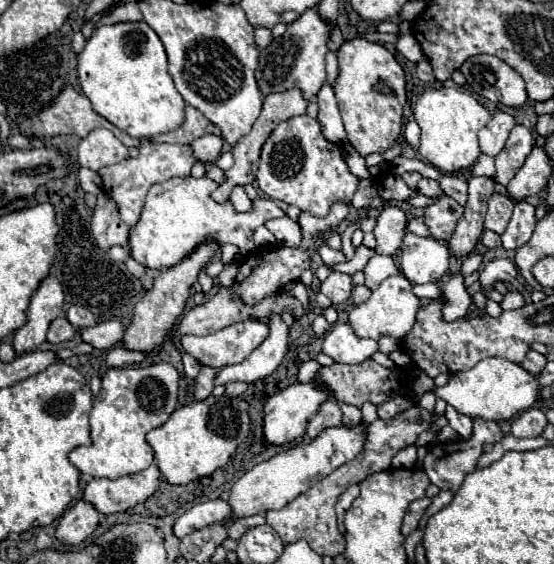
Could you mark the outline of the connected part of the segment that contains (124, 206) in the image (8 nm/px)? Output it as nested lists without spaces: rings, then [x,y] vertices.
[[[141,141],[139,157],[125,159],[121,163],[103,167],[103,169],[99,169],[99,175],[103,179],[103,191],[117,203],[117,209],[119,209],[123,223],[127,227],[133,227],[139,221],[143,201],[145,201],[149,187],[155,183],[163,183],[171,177],[187,177],[195,161],[197,159],[193,157],[189,145],[169,145],[169,143],[157,143],[155,145],[149,141]]]

